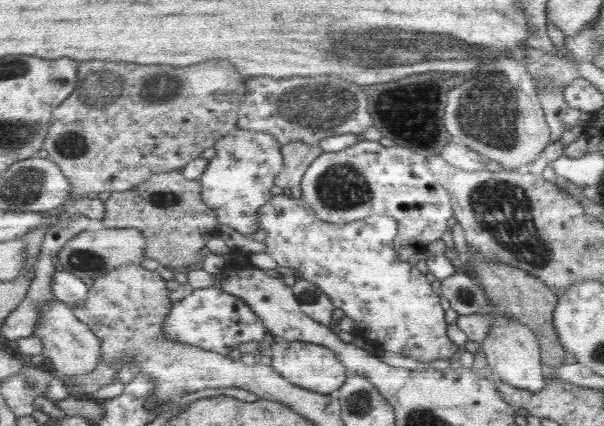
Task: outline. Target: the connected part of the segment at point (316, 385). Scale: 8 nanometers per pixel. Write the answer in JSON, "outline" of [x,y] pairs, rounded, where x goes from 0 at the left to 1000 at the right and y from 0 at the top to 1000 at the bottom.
{"outline":[[[462,793],[450,812],[450,859],[487,904],[531,923],[545,925],[570,904],[576,883],[570,854],[545,817],[497,800],[477,803]]]}

